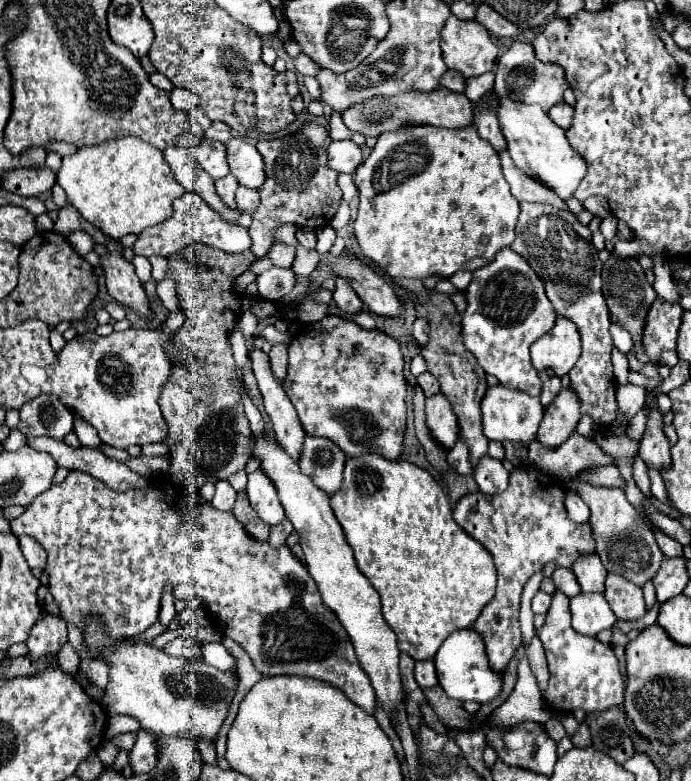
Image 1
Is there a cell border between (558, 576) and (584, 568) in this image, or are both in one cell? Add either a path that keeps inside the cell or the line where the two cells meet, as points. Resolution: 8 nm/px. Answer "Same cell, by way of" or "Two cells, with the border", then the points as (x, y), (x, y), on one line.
Two cells, with the border (572, 568), (572, 571), (575, 573), (576, 579), (579, 581), (582, 592)

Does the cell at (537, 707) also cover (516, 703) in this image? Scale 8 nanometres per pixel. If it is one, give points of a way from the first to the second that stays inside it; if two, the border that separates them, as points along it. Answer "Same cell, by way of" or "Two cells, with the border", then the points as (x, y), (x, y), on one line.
Same cell, by way of (526, 706)

